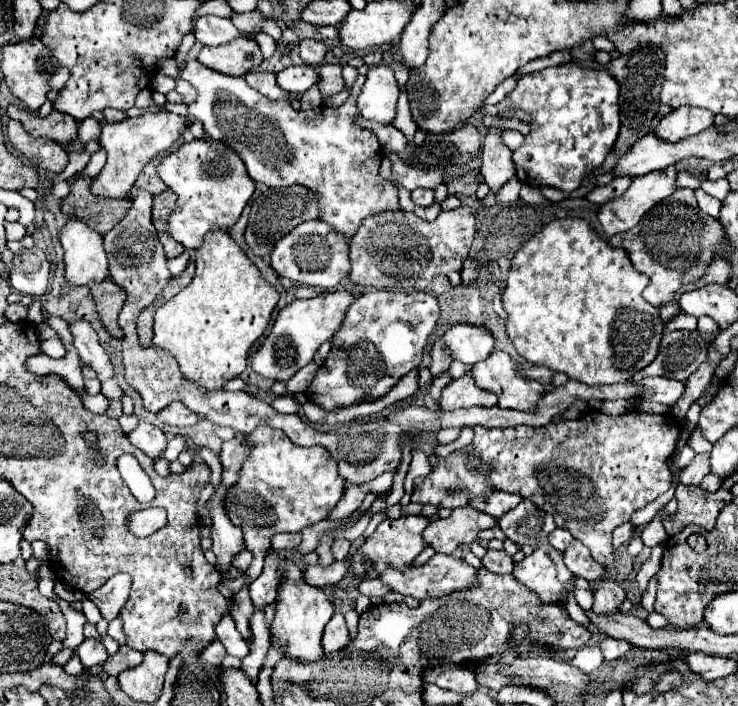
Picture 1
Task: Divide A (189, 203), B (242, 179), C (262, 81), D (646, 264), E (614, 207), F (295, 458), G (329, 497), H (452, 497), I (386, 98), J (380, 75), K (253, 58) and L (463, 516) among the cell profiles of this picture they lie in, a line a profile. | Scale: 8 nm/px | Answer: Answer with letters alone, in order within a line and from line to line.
A B
C
D
E
F G
H
I J
K
L

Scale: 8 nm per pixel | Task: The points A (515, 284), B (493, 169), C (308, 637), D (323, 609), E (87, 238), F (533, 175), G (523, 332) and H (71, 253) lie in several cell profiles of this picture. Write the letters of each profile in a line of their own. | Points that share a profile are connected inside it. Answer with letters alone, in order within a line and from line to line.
A G
B
C D
E H
F

